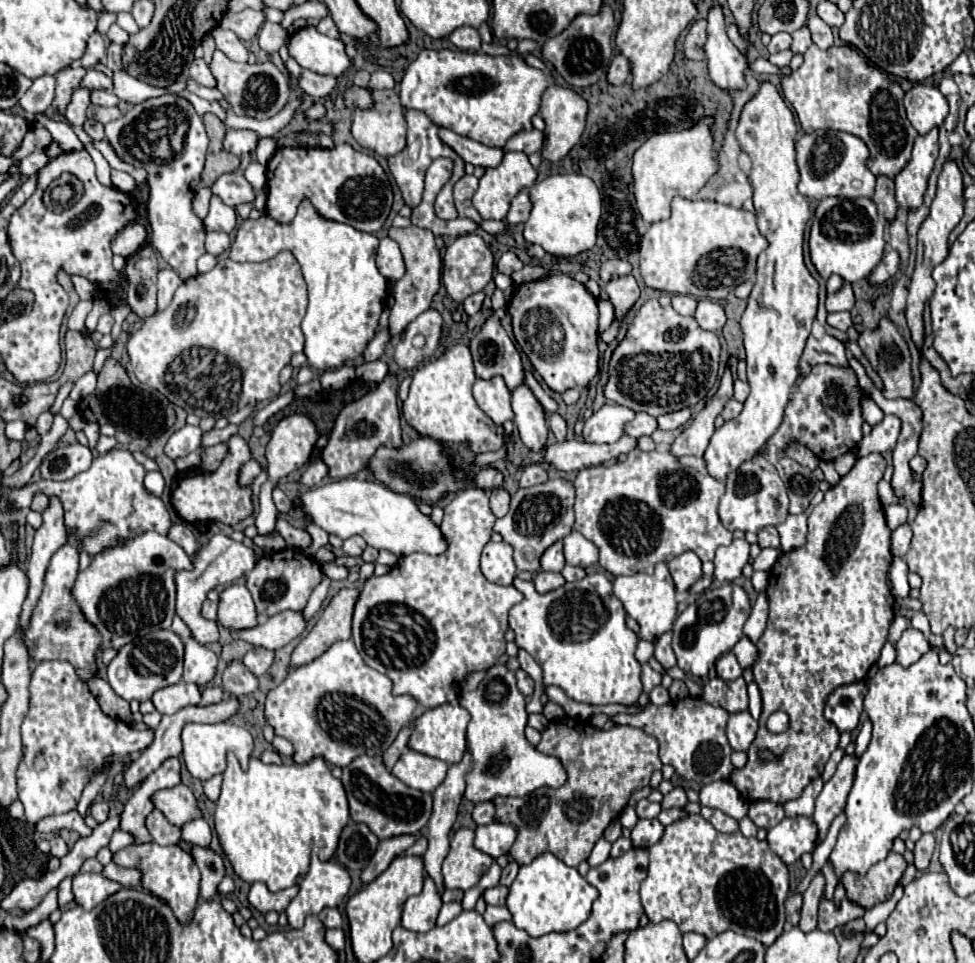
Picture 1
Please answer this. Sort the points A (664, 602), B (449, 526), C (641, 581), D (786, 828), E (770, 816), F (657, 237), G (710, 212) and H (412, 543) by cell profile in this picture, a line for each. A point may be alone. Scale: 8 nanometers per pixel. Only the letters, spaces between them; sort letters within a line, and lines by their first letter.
A C
B
D
E
F G
H

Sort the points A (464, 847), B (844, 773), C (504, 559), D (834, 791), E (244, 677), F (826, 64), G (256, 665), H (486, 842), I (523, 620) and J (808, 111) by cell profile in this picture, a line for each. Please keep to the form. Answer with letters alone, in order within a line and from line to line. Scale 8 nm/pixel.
A
B D
C
E
F J
G
H
I

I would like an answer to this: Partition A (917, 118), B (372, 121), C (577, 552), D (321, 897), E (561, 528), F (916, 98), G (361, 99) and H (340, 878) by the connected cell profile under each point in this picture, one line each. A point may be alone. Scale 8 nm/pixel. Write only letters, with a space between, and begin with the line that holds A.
A F
B
C
D H
E
G

